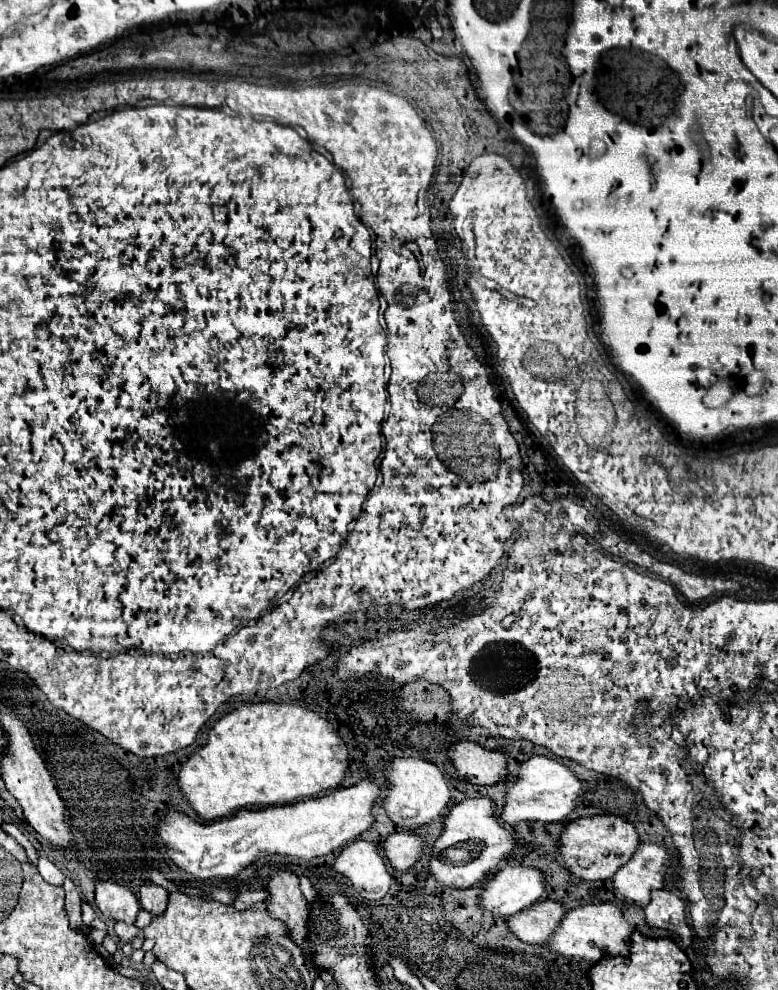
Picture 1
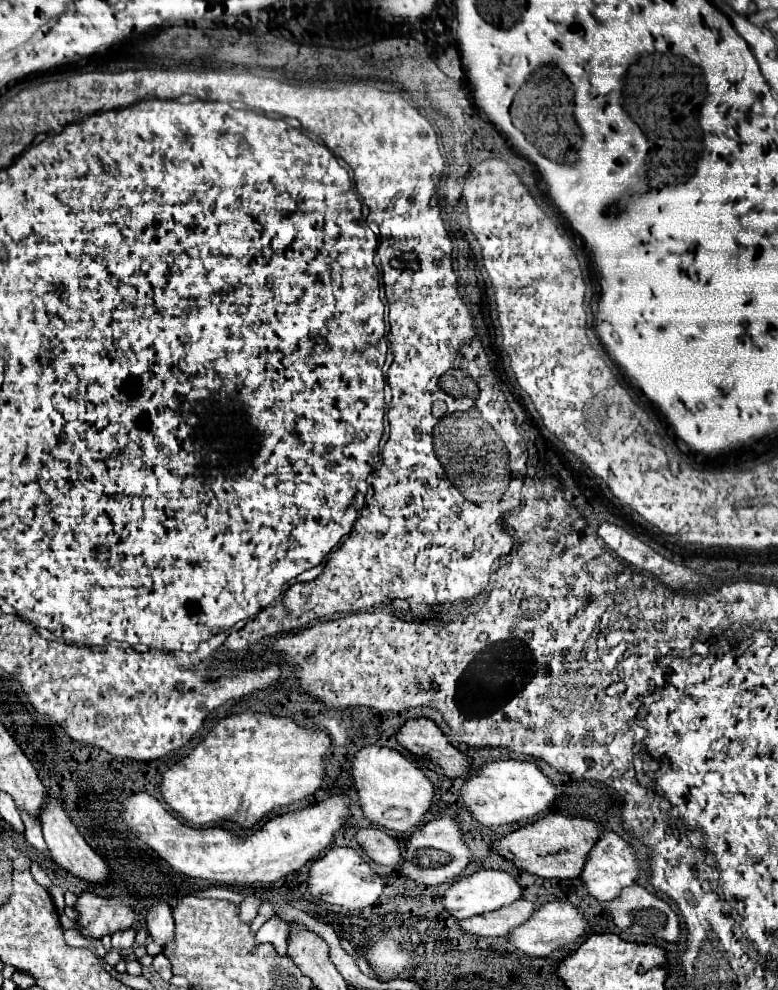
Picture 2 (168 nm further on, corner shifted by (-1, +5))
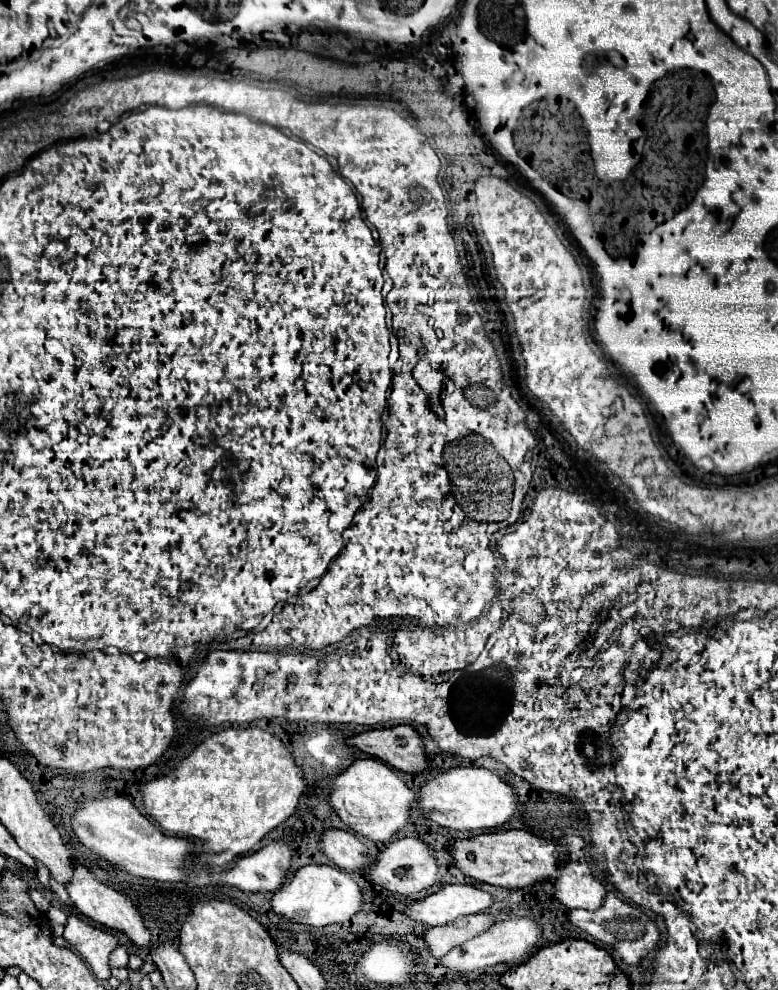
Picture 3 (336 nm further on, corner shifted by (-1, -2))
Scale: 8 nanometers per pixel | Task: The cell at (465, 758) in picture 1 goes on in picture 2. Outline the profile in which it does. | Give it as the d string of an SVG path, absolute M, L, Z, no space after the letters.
M408 719L396 733L396 741L410 751L420 767L444 777L462 777L470 769L470 759L452 747L438 725L430 719Z

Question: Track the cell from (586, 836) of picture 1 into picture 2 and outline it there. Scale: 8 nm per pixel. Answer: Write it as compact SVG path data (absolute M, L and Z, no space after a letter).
M548 815L538 819L526 827L520 827L506 837L496 839L490 849L492 853L504 857L520 871L528 871L542 879L574 879L582 871L582 865L598 841L602 827L580 817L562 817L562 815Z

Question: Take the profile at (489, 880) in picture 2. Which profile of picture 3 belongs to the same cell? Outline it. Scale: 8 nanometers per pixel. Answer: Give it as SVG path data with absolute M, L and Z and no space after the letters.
M448 884L436 894L408 906L404 912L426 926L440 926L456 920L458 916L470 916L486 912L494 904L494 898L472 884Z

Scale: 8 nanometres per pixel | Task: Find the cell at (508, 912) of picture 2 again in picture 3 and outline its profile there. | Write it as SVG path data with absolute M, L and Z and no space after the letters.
M474 914L474 916L462 916L450 924L438 926L438 928L428 928L424 932L424 938L430 946L430 952L436 958L446 956L450 948L456 948L458 944L464 944L466 940L486 932L486 928L492 928L496 924L492 914Z

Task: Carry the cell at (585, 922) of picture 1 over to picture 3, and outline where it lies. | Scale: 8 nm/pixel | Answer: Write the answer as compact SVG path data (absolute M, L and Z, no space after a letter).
M512 918L494 924L490 930L486 930L482 936L476 936L462 946L452 948L440 962L448 966L452 972L470 972L486 966L494 966L500 962L510 962L510 964L522 964L530 960L530 956L538 954L542 948L542 926L534 918Z

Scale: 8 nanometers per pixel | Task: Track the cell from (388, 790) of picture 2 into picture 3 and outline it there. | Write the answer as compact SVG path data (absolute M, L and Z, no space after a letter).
M368 756L356 760L334 778L330 804L342 822L356 834L376 844L384 844L390 842L410 822L410 810L416 804L416 794L388 764Z

